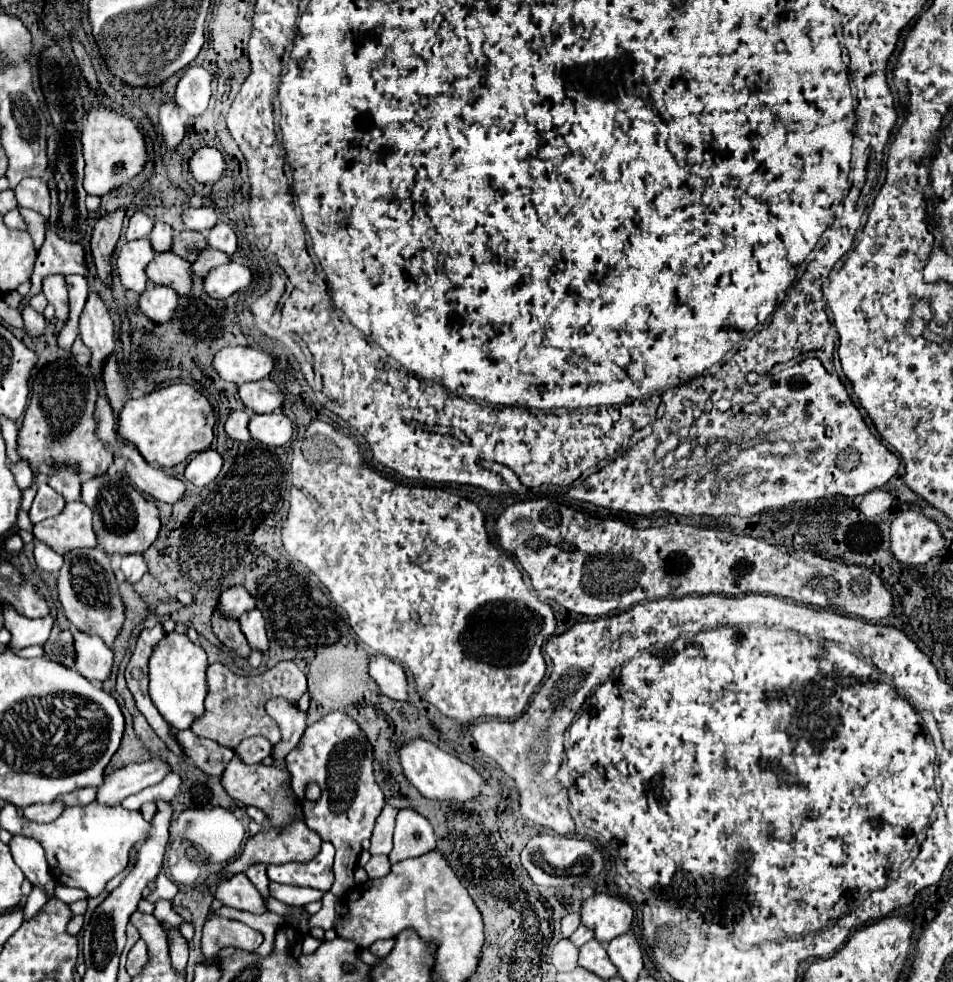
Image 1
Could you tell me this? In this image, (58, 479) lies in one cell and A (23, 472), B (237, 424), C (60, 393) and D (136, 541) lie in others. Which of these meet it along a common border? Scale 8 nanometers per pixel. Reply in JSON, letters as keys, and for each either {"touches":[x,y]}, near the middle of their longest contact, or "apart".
{"A":"apart","B":"apart","C":{"touches":[67,465]},"D":{"touches":[81,489]}}

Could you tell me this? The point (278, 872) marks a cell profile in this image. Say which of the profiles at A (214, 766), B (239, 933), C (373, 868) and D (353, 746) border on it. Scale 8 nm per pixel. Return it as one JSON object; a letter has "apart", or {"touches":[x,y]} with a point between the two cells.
{"A":"apart","B":"apart","C":"apart","D":{"touches":[333,861]}}

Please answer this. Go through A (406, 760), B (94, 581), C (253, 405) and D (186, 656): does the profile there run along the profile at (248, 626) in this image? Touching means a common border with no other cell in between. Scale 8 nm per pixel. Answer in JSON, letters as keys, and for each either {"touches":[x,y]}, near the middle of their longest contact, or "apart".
{"A":"apart","B":"apart","C":"apart","D":"apart"}

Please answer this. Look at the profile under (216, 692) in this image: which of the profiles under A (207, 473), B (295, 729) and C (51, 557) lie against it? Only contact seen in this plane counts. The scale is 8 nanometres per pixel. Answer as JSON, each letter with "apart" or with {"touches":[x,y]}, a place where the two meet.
{"A":"apart","B":{"touches":[273,718]},"C":"apart"}

